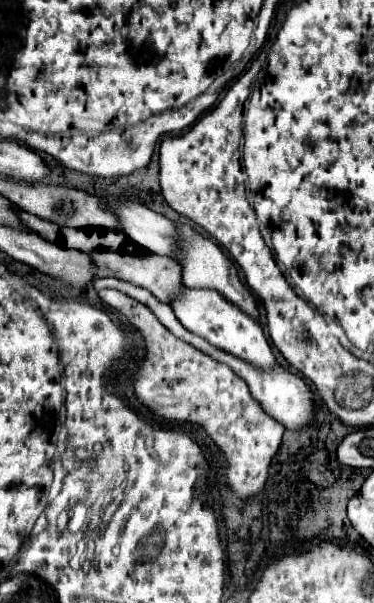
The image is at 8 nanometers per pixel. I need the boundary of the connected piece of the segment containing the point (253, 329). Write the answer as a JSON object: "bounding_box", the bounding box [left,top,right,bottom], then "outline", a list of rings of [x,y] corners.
{"bounding_box":[171,287,275,367],"outline":[[[181,287],[179,293],[175,293],[171,297],[171,307],[177,315],[177,319],[193,333],[205,337],[209,343],[217,345],[219,349],[247,359],[259,367],[271,367],[275,365],[275,355],[263,335],[261,325],[247,315],[243,309],[239,309],[237,305],[233,305],[231,301],[227,301],[221,293],[217,293],[215,289],[189,289],[189,287]]]}

